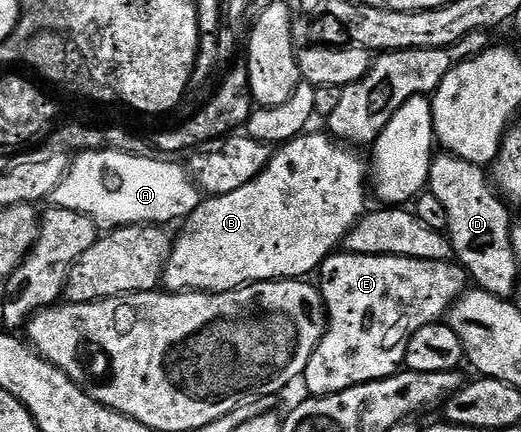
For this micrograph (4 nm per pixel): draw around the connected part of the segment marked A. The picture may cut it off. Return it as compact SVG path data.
M112 150L78 152L53 196L54 206L88 215L107 229L131 227L135 223L168 225L174 219L183 221L197 210L200 202L199 186L186 166Z

